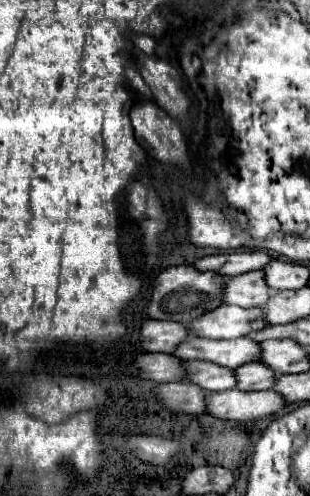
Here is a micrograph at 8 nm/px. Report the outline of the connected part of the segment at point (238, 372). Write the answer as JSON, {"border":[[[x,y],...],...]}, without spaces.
{"border":[[[245,363],[239,369],[233,369],[235,375],[235,389],[239,391],[265,391],[271,389],[271,381],[275,373],[267,371],[265,365],[259,363]]]}

